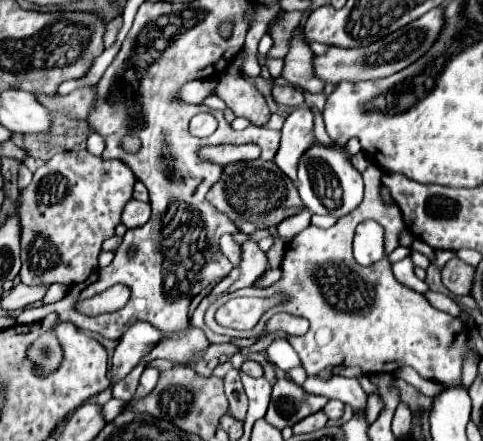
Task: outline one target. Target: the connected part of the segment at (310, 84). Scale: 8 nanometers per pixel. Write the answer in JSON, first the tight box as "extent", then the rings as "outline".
{"extent":[281,31,323,93],"outline":[[[295,31],[293,39],[291,39],[291,47],[289,53],[285,57],[285,67],[281,77],[287,79],[289,83],[293,83],[295,87],[309,91],[309,93],[321,93],[323,91],[323,81],[315,81],[315,75],[311,75],[311,57],[313,51],[299,39],[297,35],[299,31]]]}

